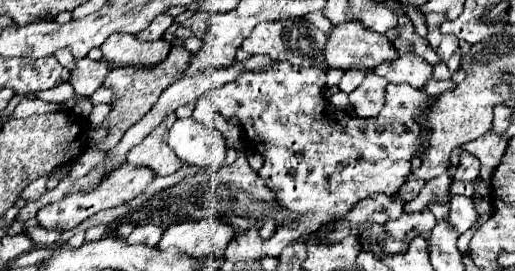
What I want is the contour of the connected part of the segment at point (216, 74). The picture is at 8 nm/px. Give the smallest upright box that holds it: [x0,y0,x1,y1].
[67,55,273,195]

